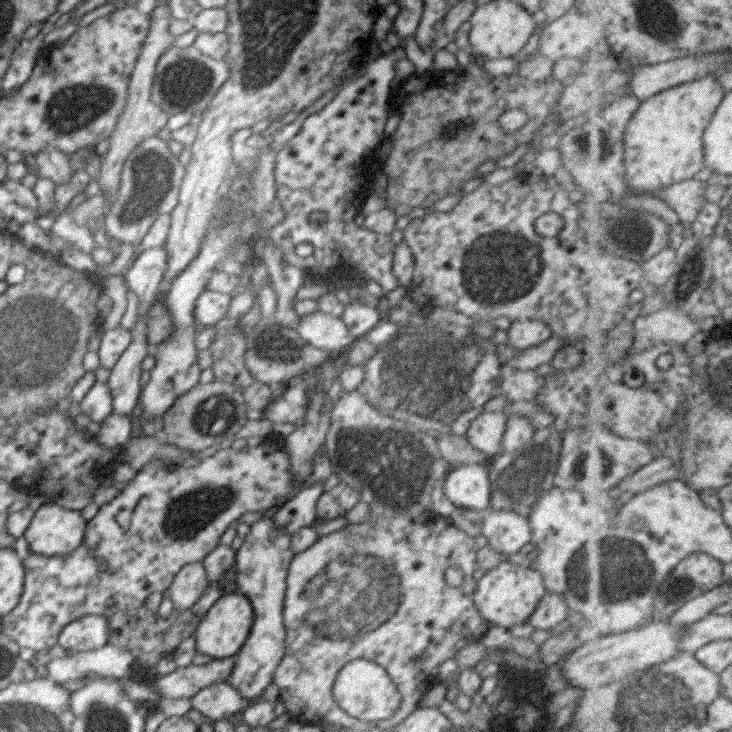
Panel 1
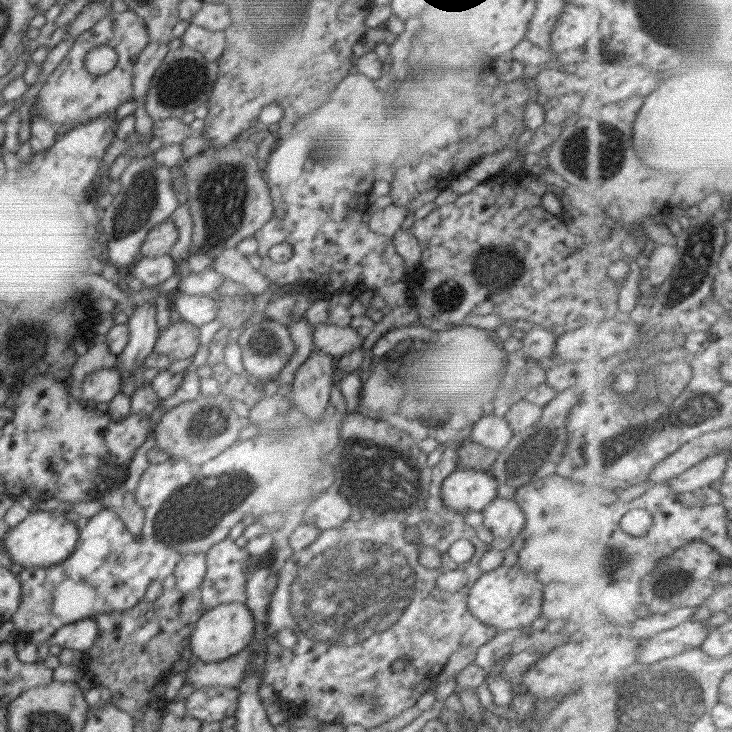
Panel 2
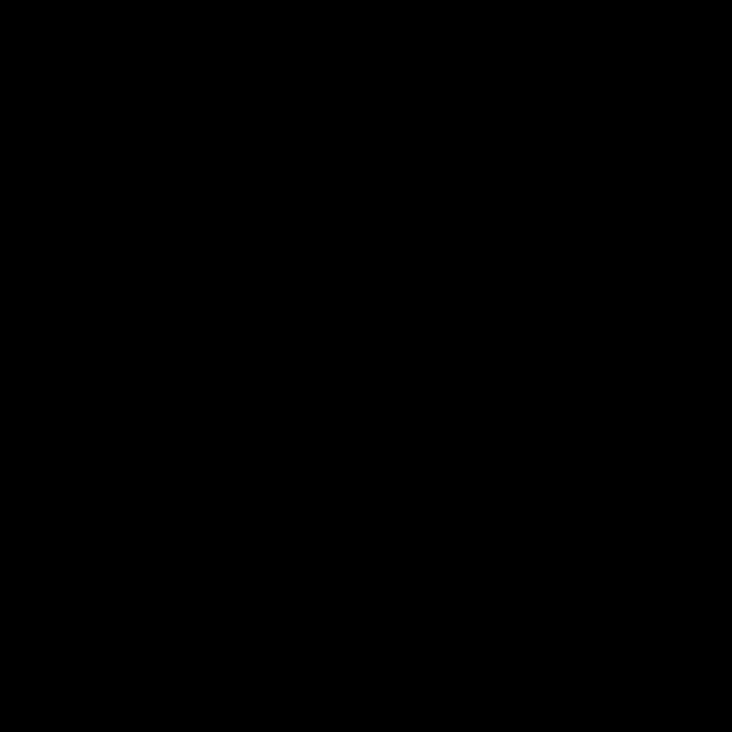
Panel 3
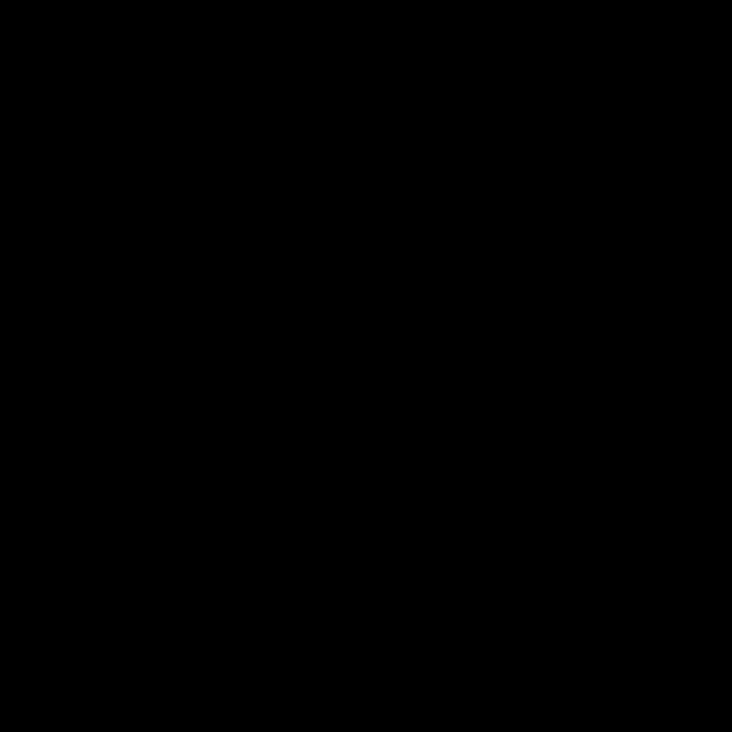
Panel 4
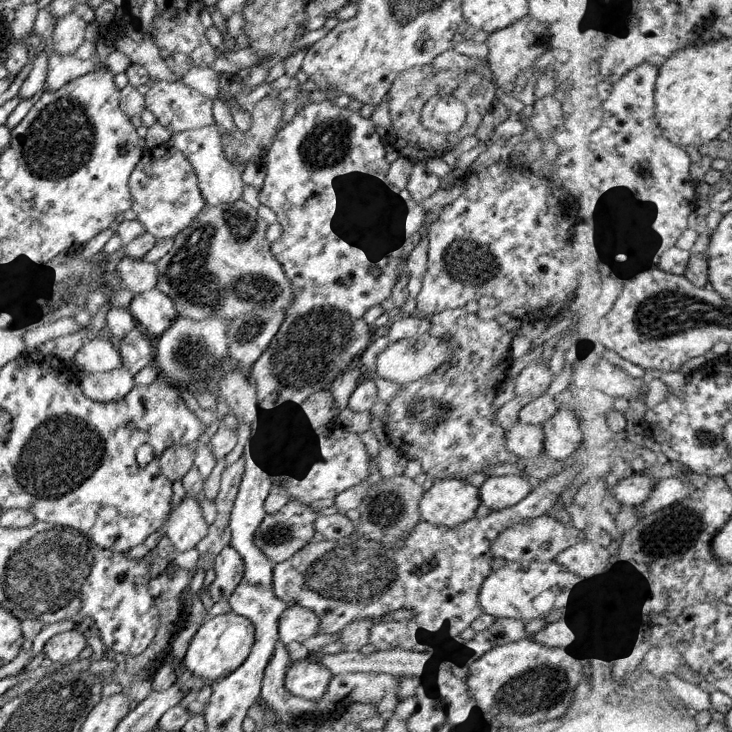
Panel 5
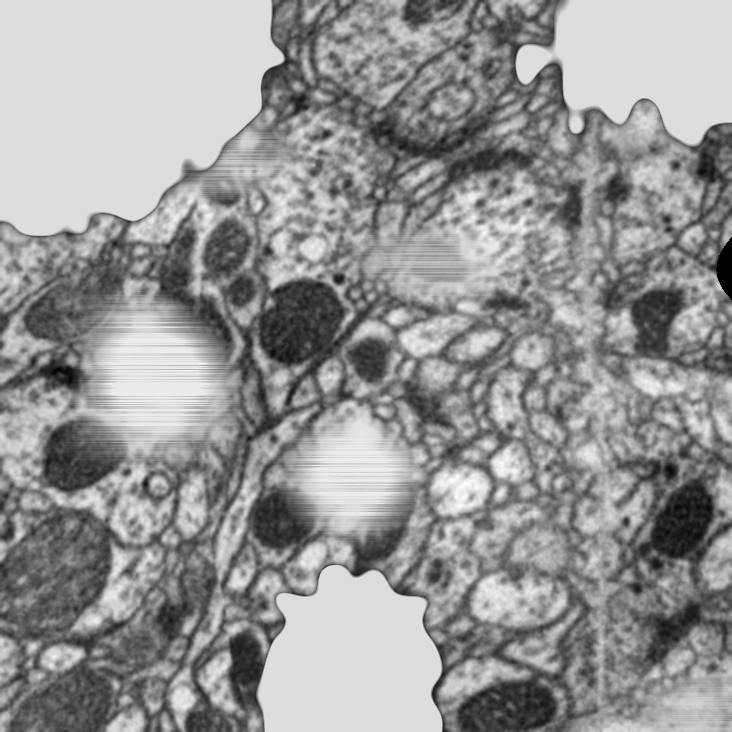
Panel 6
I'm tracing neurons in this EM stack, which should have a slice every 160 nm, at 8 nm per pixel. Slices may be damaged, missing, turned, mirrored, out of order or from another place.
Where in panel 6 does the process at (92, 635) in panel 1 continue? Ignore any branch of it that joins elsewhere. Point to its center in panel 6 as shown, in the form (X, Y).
(56, 658)

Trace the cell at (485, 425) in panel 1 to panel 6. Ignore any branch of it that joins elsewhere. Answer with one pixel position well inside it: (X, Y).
(551, 431)

